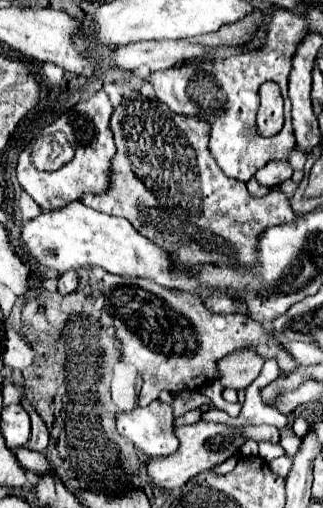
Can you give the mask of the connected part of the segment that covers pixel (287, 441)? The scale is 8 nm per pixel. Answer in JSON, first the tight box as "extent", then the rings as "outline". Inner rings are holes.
{"extent":[280,411,300,457],"outline":[[[296,411],[288,413],[288,415],[286,415],[288,423],[280,429],[280,445],[284,447],[284,451],[286,451],[288,457],[294,457],[296,451],[298,451],[298,445],[300,445],[300,437],[298,437],[298,435],[294,433],[294,429],[292,429],[294,417],[296,417]]]}

